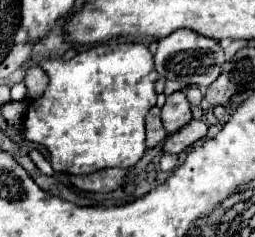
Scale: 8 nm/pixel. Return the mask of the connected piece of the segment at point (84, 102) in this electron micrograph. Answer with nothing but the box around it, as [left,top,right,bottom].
[24,44,156,174]

